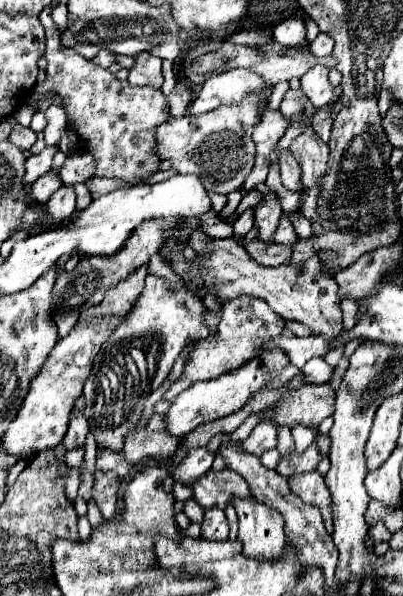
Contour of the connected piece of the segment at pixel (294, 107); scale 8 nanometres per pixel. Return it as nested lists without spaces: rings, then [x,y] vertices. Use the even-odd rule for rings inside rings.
[[[289,89],[289,91],[285,93],[285,97],[283,97],[283,103],[281,103],[279,111],[283,113],[283,117],[287,117],[287,119],[291,121],[293,115],[305,111],[305,103],[307,103],[307,101],[309,101],[309,99],[305,97],[305,93],[303,93],[301,89],[299,89],[299,91]]]

